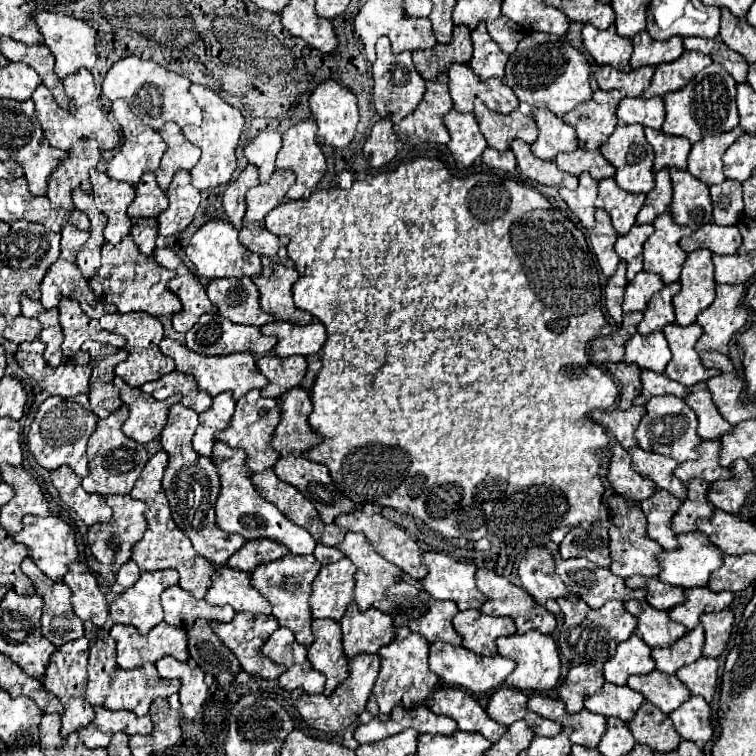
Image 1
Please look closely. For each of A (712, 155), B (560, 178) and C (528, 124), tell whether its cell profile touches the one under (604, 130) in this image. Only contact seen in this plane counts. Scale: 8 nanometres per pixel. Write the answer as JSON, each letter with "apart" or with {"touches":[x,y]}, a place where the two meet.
{"A":"apart","B":"apart","C":"apart"}

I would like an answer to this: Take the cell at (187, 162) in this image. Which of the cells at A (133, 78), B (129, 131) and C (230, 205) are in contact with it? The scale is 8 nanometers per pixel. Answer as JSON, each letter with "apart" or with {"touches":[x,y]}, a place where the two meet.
{"A":{"touches":[172,122]},"B":{"touches":[164,151]},"C":"apart"}

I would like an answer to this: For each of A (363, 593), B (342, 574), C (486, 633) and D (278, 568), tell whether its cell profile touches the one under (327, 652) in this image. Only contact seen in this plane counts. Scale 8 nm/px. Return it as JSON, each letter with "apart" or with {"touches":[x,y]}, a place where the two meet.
{"A":"apart","B":{"touches":[326,618]},"C":"apart","D":{"touches":[313,634]}}

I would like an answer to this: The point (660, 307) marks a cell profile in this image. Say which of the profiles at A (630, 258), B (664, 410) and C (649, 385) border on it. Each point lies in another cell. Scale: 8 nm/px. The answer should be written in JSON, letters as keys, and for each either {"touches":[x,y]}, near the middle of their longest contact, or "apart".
{"A":"apart","B":"apart","C":"apart"}

